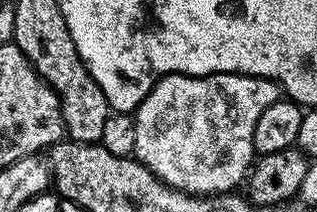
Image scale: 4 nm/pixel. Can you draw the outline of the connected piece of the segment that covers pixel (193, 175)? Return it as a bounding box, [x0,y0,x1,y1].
[133,74,283,196]

